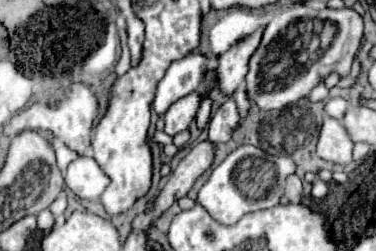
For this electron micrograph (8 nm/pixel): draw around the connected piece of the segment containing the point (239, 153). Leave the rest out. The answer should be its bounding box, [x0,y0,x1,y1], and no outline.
[198,145,296,225]

